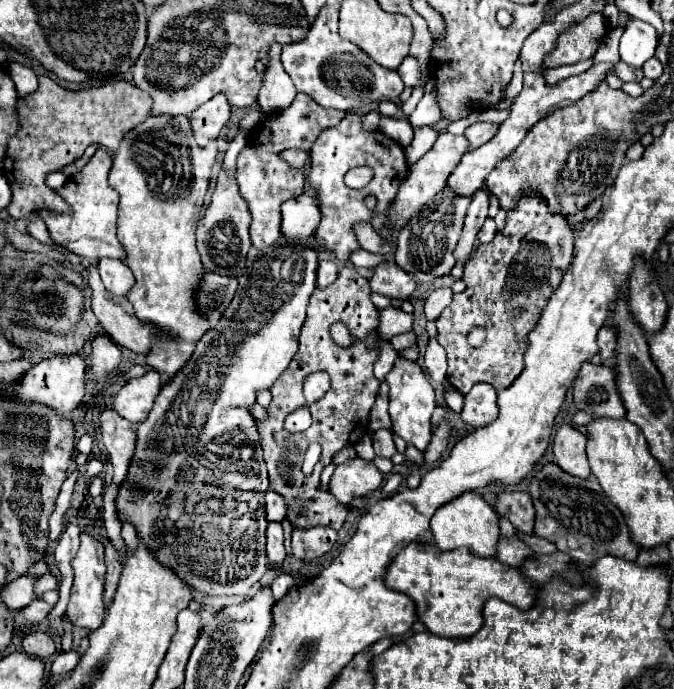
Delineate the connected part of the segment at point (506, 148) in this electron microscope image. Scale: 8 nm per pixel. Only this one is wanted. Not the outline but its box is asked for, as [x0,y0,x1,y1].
[448,61,642,197]

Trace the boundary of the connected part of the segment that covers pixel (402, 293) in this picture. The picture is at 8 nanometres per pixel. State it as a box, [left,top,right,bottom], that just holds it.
[370,263,416,301]

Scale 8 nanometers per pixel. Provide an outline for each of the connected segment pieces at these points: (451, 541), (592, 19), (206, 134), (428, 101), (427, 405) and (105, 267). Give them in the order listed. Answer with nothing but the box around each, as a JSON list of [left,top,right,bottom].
[[430,491,500,557],[542,13,610,69],[192,95,230,147],[410,79,442,127],[386,355,436,451],[98,259,134,297]]

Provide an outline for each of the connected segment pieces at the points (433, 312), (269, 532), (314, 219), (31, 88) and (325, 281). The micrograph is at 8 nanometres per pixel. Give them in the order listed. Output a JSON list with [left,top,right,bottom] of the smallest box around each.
[[424,287,452,319],[266,521,286,563],[282,193,320,239],[8,63,38,97],[316,261,338,289]]

